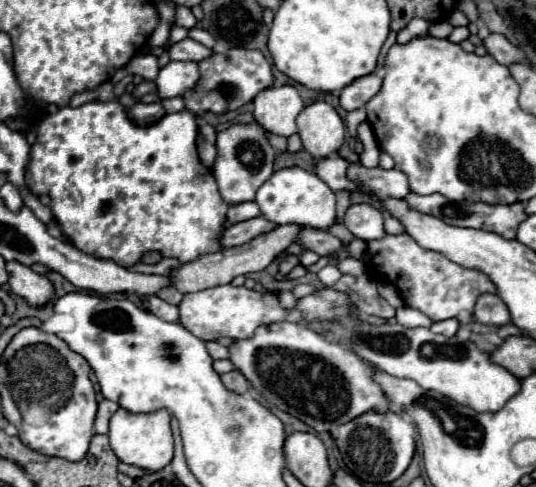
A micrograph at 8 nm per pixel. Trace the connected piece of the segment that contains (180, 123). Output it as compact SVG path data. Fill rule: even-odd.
M111 100L111 102L89 102L89 104L83 104L83 106L73 108L73 110L69 110L69 108L71 106L59 108L55 114L47 114L39 122L37 142L31 146L31 156L29 156L29 162L27 162L27 168L25 168L25 180L27 180L27 186L33 194L37 192L37 196L49 196L51 198L51 212L55 214L55 220L59 222L63 232L71 238L75 248L79 248L81 252L91 254L95 258L109 258L119 266L131 266L131 264L139 262L145 252L151 252L151 250L157 250L163 256L177 258L179 262L191 262L193 258L197 258L201 254L221 250L219 236L225 230L223 222L225 222L225 216L227 216L227 206L225 206L225 202L223 202L223 198L217 190L217 182L213 178L213 172L207 166L203 166L199 156L197 156L195 114L183 110L183 112L177 112L177 114L165 114L159 122L155 122L151 126L137 126L127 118L125 108L115 100ZM115 236L123 238L119 248L111 246L111 238L115 238Z

